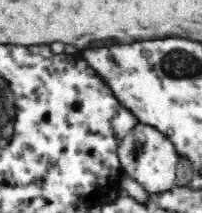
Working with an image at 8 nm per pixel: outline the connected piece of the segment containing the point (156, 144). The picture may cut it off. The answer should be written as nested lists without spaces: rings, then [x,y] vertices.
[[[139,121],[134,129],[125,135],[118,153],[122,169],[133,175],[142,185],[145,185],[147,192],[156,192],[166,191],[166,189],[174,186],[176,169],[180,163],[176,151],[177,149],[174,148],[166,134],[158,131],[153,125],[146,125]]]

